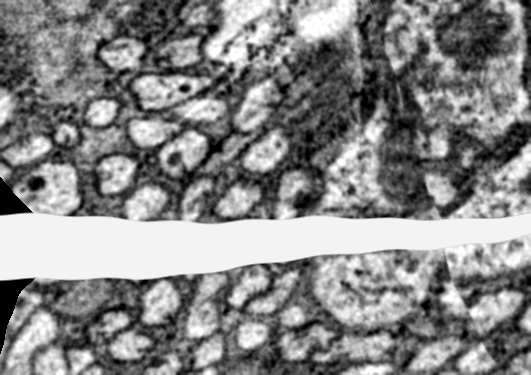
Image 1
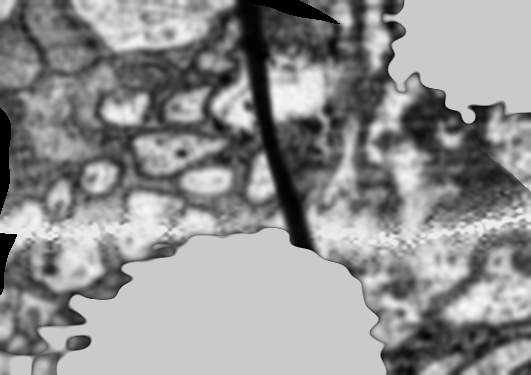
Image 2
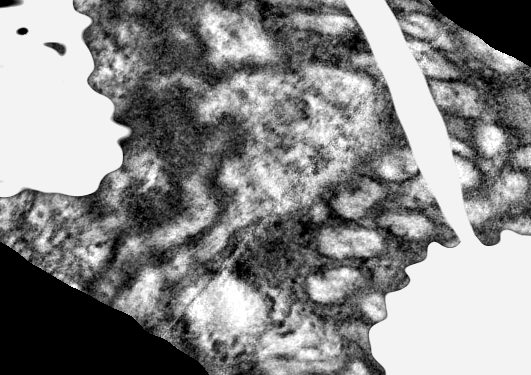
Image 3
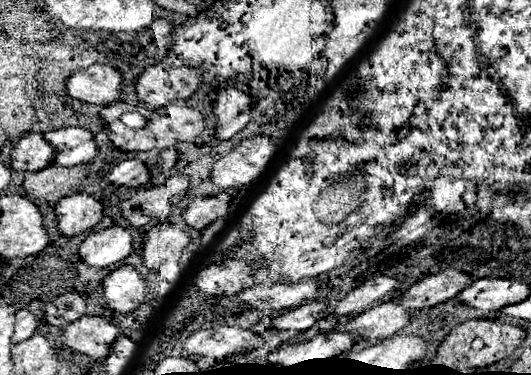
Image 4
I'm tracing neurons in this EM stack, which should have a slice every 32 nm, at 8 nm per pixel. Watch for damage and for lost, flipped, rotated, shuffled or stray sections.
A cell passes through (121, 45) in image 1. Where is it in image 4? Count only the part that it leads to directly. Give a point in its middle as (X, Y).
(98, 85)

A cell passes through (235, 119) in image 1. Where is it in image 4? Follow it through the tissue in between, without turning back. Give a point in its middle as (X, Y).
(233, 109)

